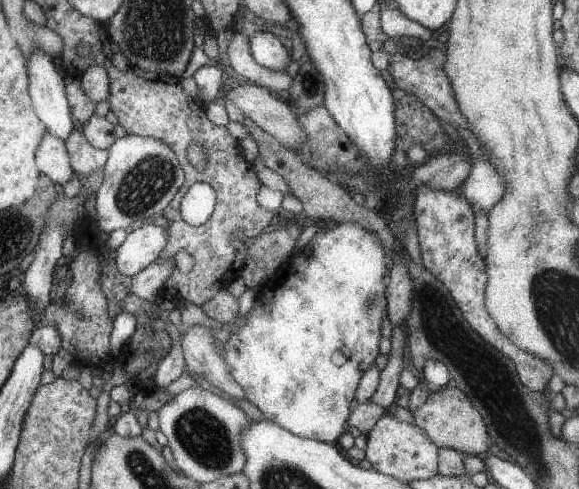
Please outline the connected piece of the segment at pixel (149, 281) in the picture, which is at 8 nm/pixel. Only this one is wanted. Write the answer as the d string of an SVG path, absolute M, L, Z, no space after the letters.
M174 258L165 260L161 264L151 263L132 278L132 291L143 300L148 300L150 303L157 302L157 298L167 284L167 278L173 274L175 269L177 267Z

